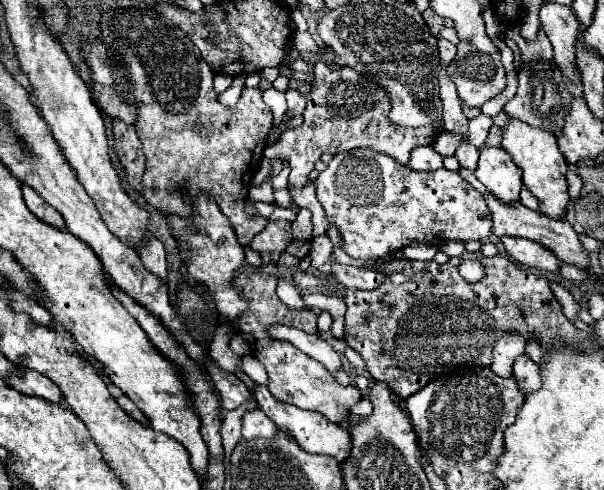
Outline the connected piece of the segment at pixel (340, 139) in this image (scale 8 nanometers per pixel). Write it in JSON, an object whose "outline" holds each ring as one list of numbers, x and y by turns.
{"outline":[[317,62,313,66,313,88,307,96,305,122,299,128,285,130,277,144,267,143,264,157,287,156,291,174,289,180,293,186,301,188,309,182,309,172,315,168,315,162,323,152,345,152,355,148,371,148,375,152,387,154,395,158,399,164,407,164,409,154,417,146,429,146,435,142,437,132,433,126,425,128,399,128,389,122,387,114,391,110,389,94,379,86,371,84,367,76,361,76,355,68,341,66,339,70,331,70,325,62]]}

